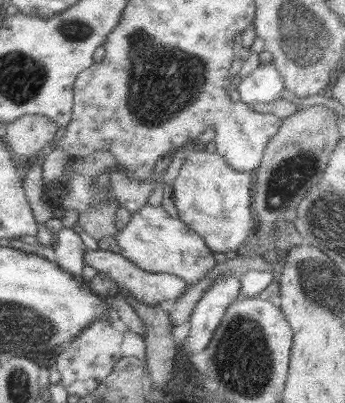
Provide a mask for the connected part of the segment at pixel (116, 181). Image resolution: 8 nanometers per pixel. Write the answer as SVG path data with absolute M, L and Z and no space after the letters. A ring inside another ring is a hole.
M109 167L109 186L112 195L118 200L123 209L127 209L132 215L137 213L147 203L157 184L154 180L141 181L134 177L128 177L123 171Z

